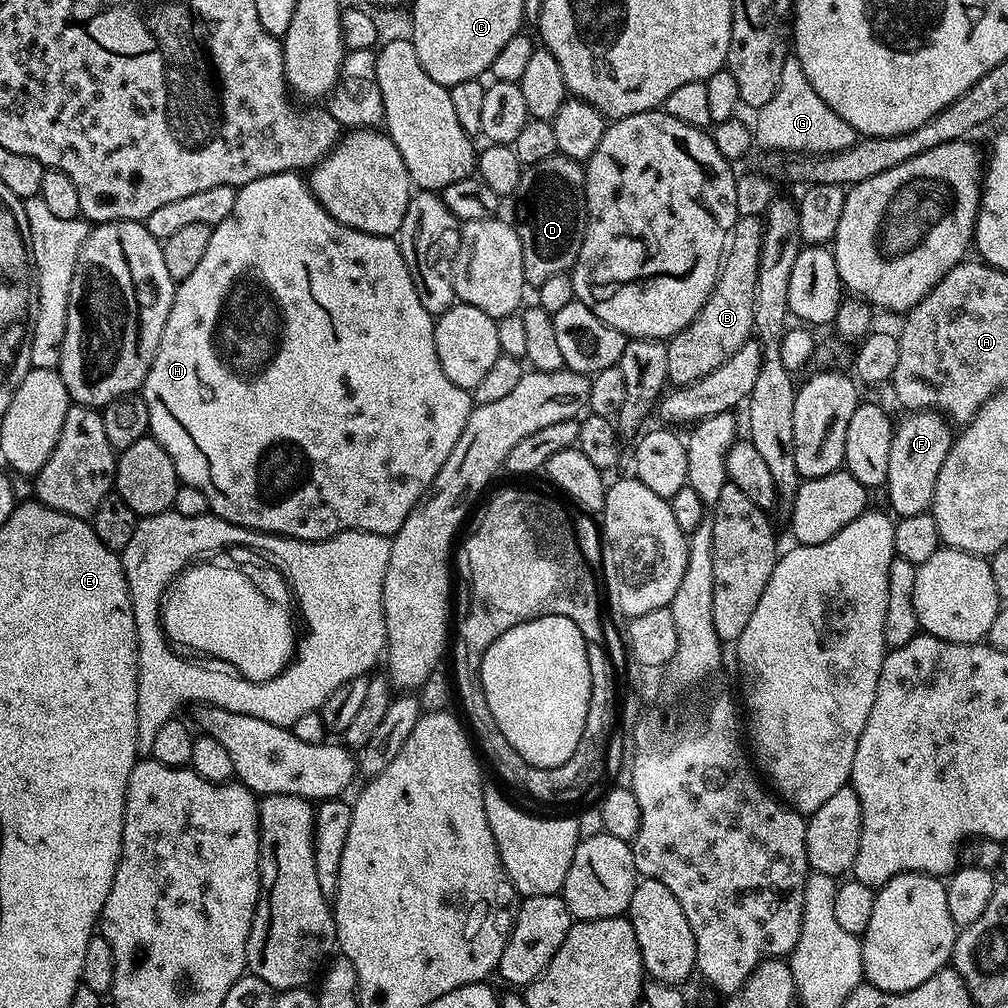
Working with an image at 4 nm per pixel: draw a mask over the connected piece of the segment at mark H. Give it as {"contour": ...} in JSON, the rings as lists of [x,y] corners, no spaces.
{"contour":[[[299,171],[279,172],[263,176],[254,182],[246,182],[241,188],[236,189],[234,210],[230,210],[230,214],[226,214],[226,218],[222,218],[222,222],[213,227],[210,246],[206,246],[206,255],[202,257],[202,262],[198,262],[198,267],[192,271],[190,278],[177,283],[174,302],[170,306],[170,318],[166,318],[166,330],[162,330],[162,342],[158,342],[154,362],[146,374],[142,389],[146,410],[150,410],[148,431],[152,439],[158,442],[158,446],[162,446],[166,454],[170,454],[170,462],[174,462],[177,481],[180,484],[194,486],[194,490],[202,490],[202,494],[206,494],[206,502],[211,515],[221,516],[226,522],[250,528],[253,532],[291,536],[293,540],[328,540],[339,532],[373,532],[379,536],[391,538],[396,535],[396,531],[400,529],[412,507],[428,491],[438,470],[442,470],[446,458],[450,458],[450,450],[454,450],[458,438],[462,438],[462,430],[466,430],[466,422],[474,407],[471,391],[454,386],[454,382],[446,378],[446,370],[442,370],[442,362],[438,362],[438,350],[434,346],[435,329],[434,318],[418,299],[418,290],[414,290],[414,282],[410,278],[410,270],[400,253],[400,245],[393,237],[371,236],[353,228],[345,228],[334,218],[330,218],[328,211],[322,207],[312,189],[309,188],[307,179]]]}

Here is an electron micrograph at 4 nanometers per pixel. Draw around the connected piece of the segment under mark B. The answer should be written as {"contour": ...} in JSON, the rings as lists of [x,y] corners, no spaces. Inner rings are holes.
{"contour":[[[737,215],[734,226],[728,235],[724,247],[724,259],[720,261],[720,277],[716,280],[710,298],[702,306],[692,323],[684,327],[678,335],[667,341],[668,346],[668,379],[673,385],[683,386],[692,384],[698,378],[710,374],[734,350],[738,350],[749,340],[754,332],[754,290],[758,286],[758,262],[760,261],[760,247],[764,237],[764,221],[760,216]]]}

